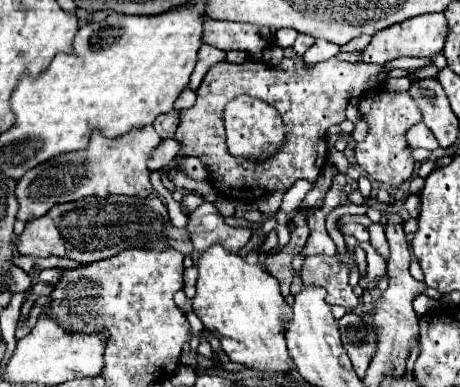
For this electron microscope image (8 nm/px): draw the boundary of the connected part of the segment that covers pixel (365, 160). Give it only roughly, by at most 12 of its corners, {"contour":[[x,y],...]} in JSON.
{"contour":[[405,92],[359,104],[368,123],[355,159],[371,179],[399,187],[413,175],[409,125],[421,113]]}

